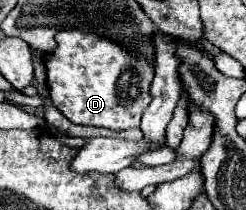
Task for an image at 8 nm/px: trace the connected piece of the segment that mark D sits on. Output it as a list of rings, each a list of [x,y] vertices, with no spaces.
[[[61,31],[57,33],[55,41],[59,47],[43,57],[43,63],[47,67],[47,85],[49,85],[51,103],[75,125],[107,128],[113,131],[139,127],[141,115],[151,103],[151,95],[149,95],[149,85],[153,81],[151,65],[143,59],[125,53],[117,43],[113,45],[113,41],[107,41],[93,33]]]

